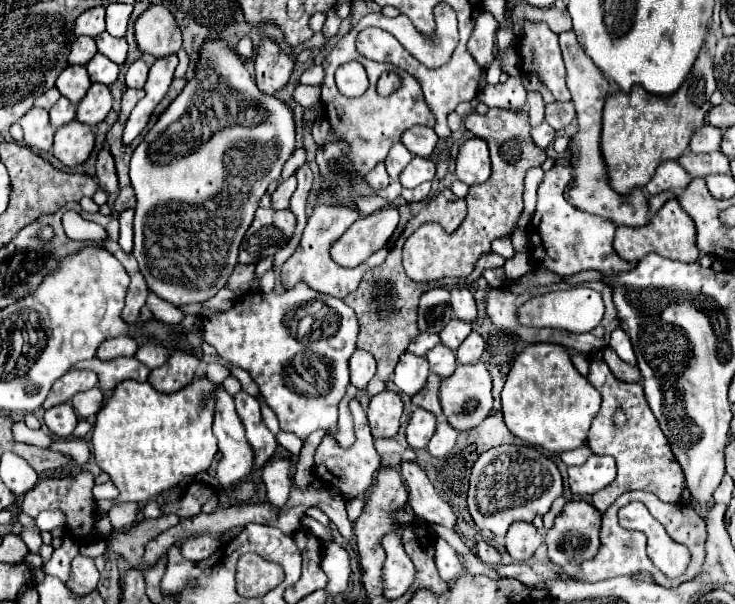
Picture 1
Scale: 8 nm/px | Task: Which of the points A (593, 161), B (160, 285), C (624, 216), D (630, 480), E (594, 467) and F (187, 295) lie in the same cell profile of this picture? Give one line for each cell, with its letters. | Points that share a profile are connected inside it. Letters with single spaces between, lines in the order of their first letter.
A C
B F
D
E

